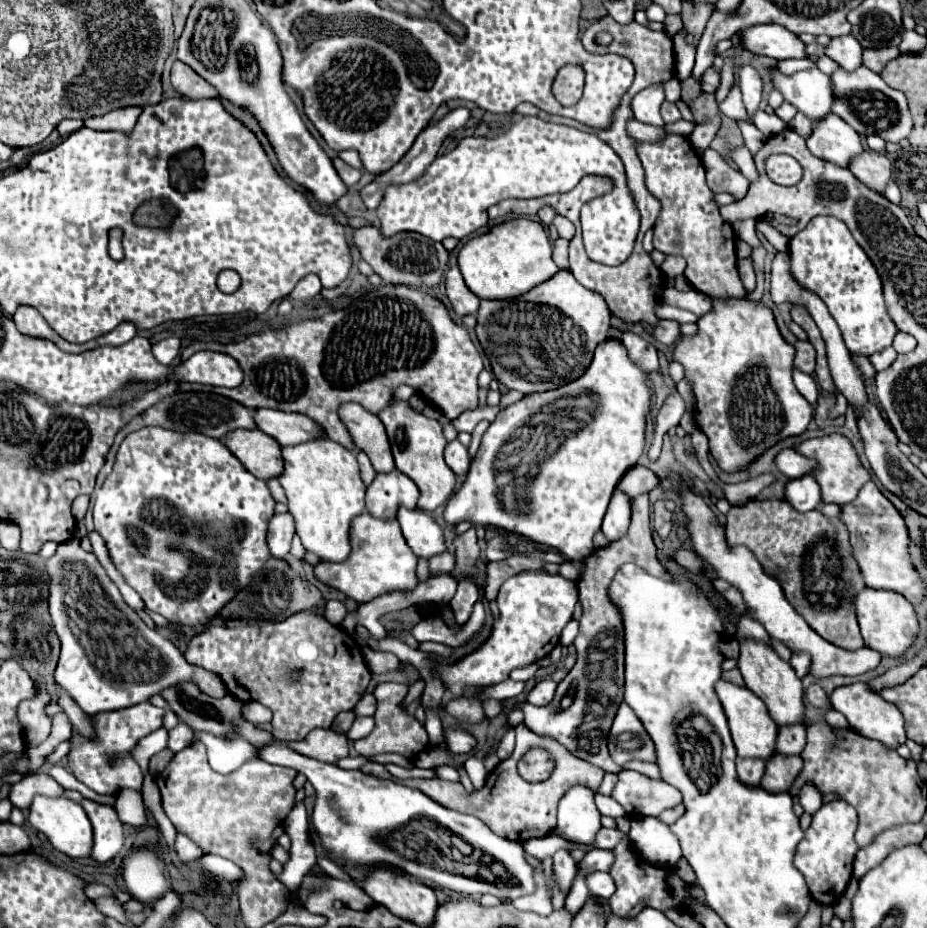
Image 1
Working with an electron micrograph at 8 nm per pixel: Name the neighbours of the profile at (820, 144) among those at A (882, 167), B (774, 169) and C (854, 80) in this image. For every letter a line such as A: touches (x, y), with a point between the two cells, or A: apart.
A: touches (855, 157)
B: apart
C: touches (846, 122)

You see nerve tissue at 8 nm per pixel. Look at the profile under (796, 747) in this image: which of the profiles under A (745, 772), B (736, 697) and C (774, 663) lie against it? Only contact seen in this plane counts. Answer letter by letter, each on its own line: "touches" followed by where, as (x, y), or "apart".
A: apart
B: touches (776, 740)
C: touches (791, 724)

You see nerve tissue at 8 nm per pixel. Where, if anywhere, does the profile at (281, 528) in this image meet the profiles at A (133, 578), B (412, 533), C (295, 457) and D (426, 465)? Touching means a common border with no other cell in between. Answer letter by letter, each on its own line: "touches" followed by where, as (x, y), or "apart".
A: touches (266, 535)
B: apart
C: touches (293, 519)
D: apart

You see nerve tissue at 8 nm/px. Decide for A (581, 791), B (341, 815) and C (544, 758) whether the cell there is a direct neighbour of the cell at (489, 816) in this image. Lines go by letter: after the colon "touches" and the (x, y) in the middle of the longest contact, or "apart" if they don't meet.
A: touches (566, 792)
B: touches (459, 812)
C: touches (526, 752)

